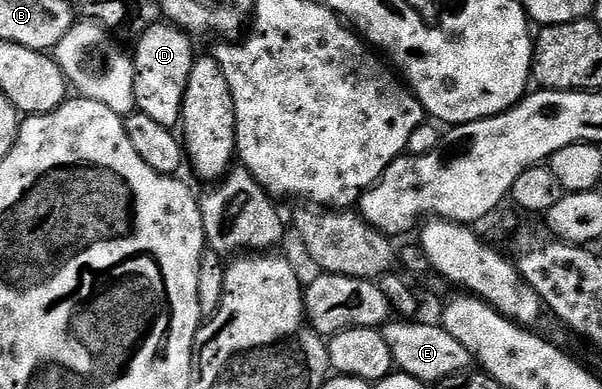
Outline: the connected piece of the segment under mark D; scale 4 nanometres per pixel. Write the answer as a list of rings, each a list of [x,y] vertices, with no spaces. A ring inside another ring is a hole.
[[[171,23],[149,25],[143,33],[144,38],[137,43],[134,52],[136,107],[139,112],[150,115],[150,119],[162,123],[162,127],[175,130],[181,124],[184,112],[184,96],[194,60],[193,38]]]

